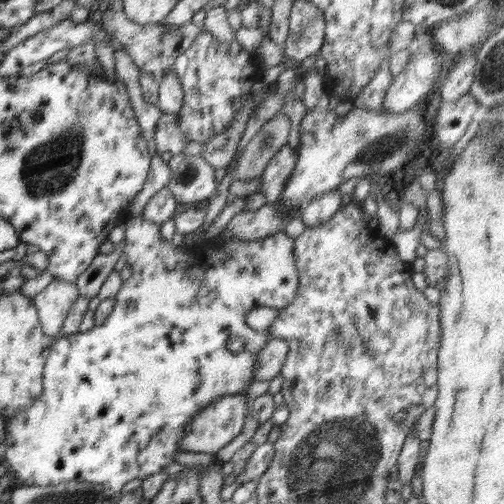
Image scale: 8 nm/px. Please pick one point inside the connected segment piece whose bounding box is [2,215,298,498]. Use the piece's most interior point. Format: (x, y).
(115, 400)

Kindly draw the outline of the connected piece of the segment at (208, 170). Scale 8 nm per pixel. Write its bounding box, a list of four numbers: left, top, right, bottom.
[168,154,216,207]

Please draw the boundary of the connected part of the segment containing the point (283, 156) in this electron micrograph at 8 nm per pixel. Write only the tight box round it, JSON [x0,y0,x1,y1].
[259,144,297,203]

